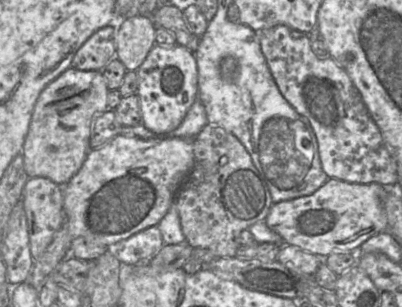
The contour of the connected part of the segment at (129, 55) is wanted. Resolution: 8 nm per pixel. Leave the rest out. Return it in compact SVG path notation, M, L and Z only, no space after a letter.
M132 16L118 22L115 31L115 58L127 71L137 71L155 46L156 26L152 17Z

